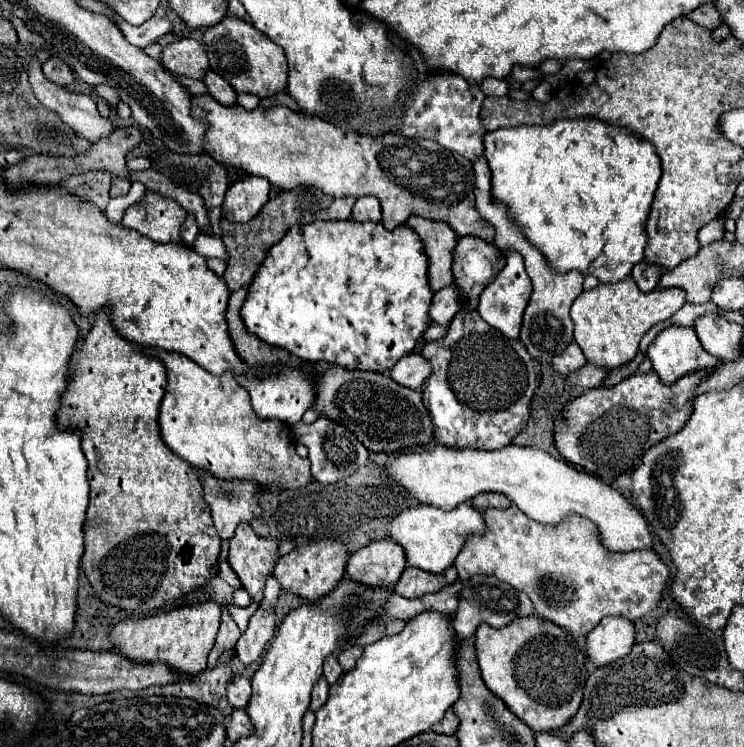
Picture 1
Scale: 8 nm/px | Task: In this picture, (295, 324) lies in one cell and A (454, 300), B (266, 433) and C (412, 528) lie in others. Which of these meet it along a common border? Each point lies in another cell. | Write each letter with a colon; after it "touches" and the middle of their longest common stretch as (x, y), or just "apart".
A: touches (430, 308)
B: apart
C: apart

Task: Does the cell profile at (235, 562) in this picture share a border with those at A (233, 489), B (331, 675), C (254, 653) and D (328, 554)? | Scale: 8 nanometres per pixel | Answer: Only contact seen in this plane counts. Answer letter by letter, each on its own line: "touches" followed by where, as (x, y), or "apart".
A: touches (236, 528)
B: apart
C: touches (264, 586)
D: touches (275, 564)

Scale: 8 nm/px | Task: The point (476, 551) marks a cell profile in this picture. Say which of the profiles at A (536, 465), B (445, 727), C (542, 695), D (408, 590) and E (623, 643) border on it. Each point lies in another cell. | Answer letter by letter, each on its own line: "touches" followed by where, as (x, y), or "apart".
A: touches (583, 518)
B: apart
C: touches (557, 625)
D: touches (456, 570)
E: touches (608, 616)

